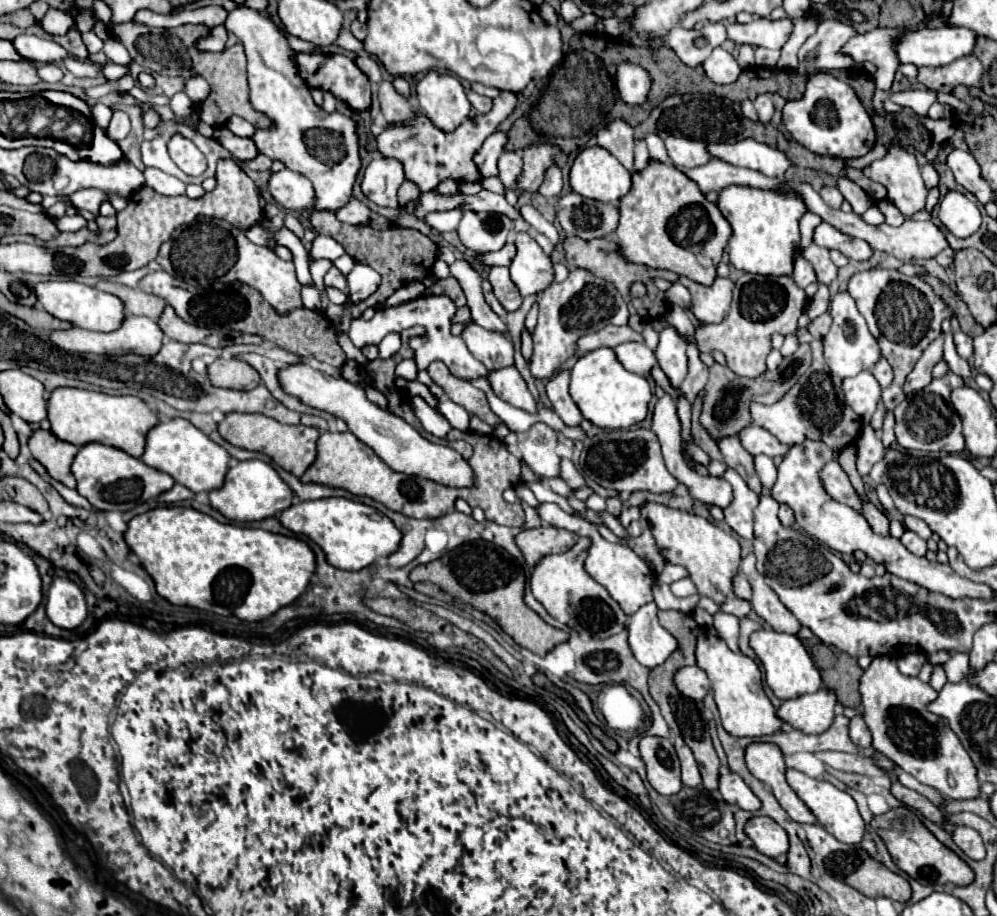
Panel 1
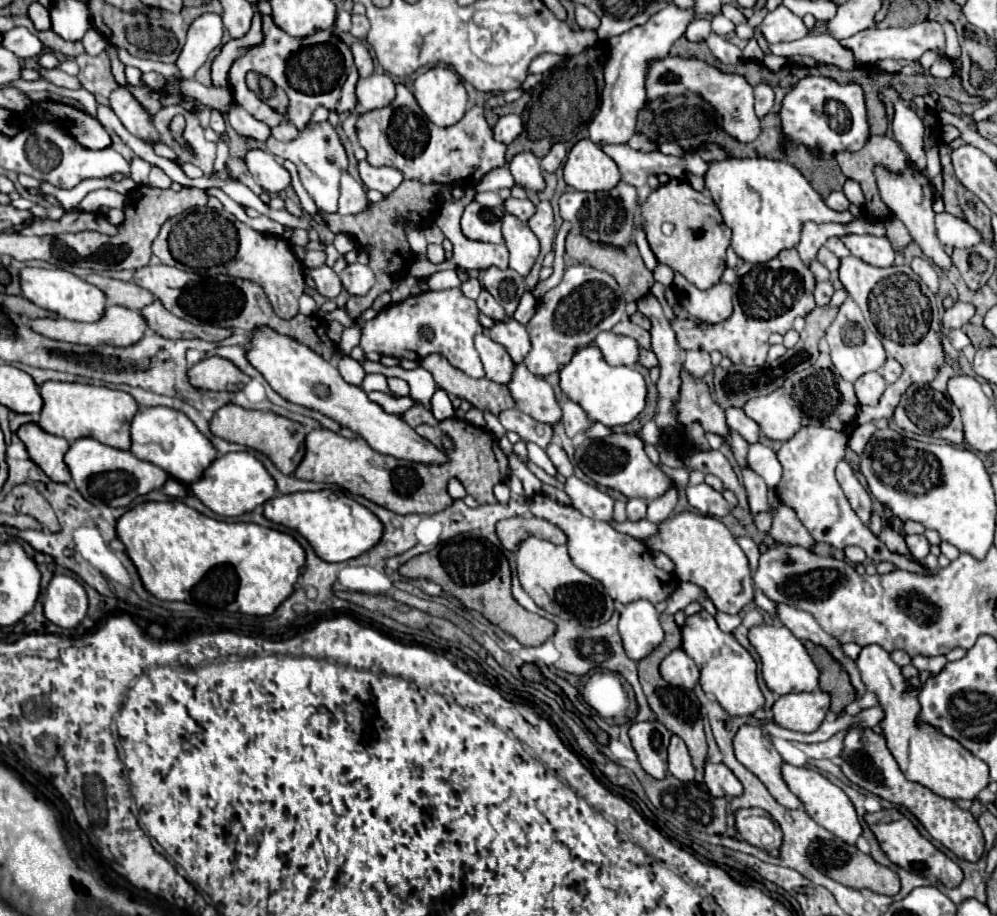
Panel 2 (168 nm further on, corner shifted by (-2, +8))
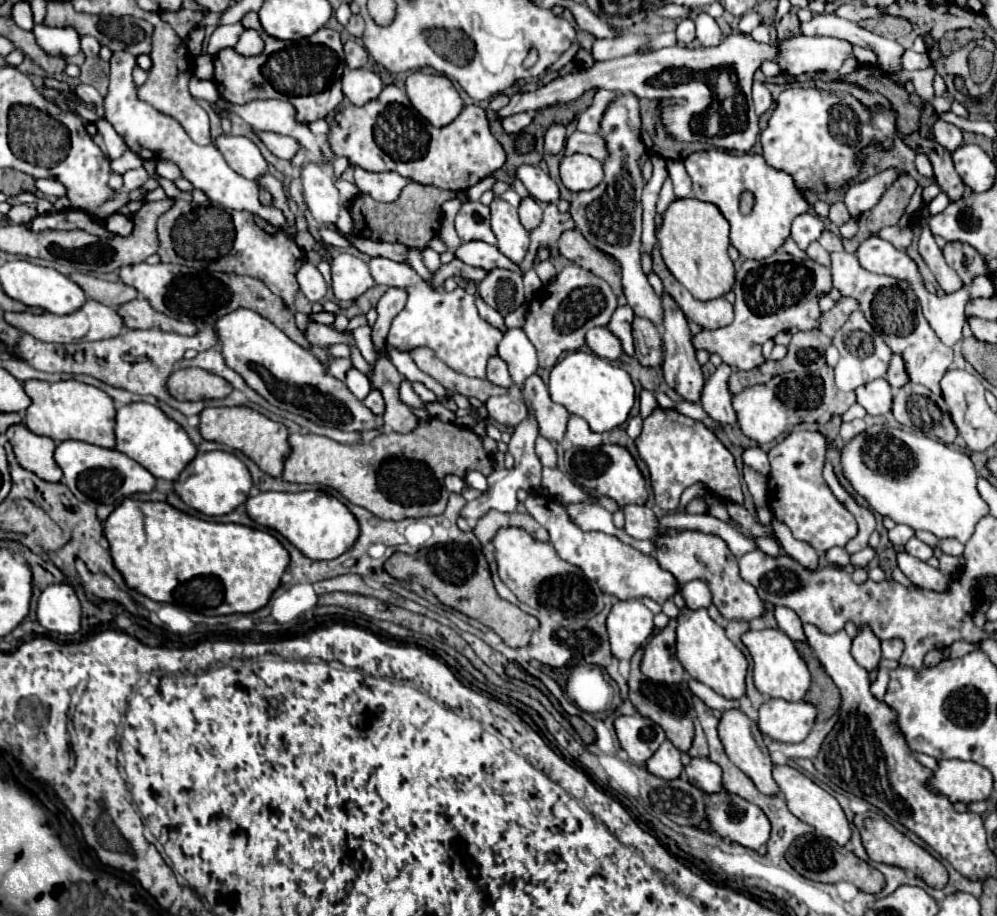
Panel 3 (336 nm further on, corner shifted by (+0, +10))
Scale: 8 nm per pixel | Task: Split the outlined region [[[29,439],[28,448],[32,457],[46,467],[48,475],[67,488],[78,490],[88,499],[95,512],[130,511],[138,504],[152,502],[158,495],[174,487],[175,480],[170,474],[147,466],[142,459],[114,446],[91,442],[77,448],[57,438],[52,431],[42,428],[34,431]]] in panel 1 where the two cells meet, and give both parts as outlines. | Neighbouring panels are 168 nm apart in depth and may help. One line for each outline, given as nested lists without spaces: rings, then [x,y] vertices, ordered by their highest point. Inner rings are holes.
[[[42,428],[34,431],[29,439],[28,448],[32,457],[46,467],[48,475],[67,488],[76,489],[76,478],[72,475],[71,466],[79,448],[60,440],[52,431]]]
[[[99,442],[81,446],[76,453],[71,470],[76,478],[76,490],[88,499],[95,512],[130,511],[138,504],[152,502],[158,495],[174,487],[175,483],[170,474],[147,466],[142,459],[130,456],[120,448]]]

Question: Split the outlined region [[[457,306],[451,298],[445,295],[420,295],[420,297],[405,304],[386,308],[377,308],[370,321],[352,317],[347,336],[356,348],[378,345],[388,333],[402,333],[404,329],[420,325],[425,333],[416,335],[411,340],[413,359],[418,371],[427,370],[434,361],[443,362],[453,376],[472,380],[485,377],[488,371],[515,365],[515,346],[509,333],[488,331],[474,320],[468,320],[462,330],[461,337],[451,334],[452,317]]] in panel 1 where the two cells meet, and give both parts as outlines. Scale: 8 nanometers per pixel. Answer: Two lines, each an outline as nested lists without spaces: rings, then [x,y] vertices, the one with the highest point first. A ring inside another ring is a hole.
[[[420,295],[420,297],[405,304],[386,308],[377,308],[374,316],[370,321],[361,318],[352,317],[350,328],[348,328],[347,336],[350,337],[356,348],[364,348],[369,345],[378,345],[388,333],[402,333],[404,329],[420,325],[425,329],[425,333],[416,335],[411,340],[413,349],[413,359],[418,367],[418,371],[427,370],[434,361],[443,362],[453,376],[463,378],[464,380],[472,380],[475,378],[485,377],[488,374],[487,368],[477,360],[466,346],[461,337],[451,334],[453,326],[452,317],[456,312],[457,306],[452,302],[451,298],[445,295]]]
[[[468,320],[461,338],[468,351],[480,360],[488,371],[515,365],[515,346],[509,333],[488,331],[474,320]]]

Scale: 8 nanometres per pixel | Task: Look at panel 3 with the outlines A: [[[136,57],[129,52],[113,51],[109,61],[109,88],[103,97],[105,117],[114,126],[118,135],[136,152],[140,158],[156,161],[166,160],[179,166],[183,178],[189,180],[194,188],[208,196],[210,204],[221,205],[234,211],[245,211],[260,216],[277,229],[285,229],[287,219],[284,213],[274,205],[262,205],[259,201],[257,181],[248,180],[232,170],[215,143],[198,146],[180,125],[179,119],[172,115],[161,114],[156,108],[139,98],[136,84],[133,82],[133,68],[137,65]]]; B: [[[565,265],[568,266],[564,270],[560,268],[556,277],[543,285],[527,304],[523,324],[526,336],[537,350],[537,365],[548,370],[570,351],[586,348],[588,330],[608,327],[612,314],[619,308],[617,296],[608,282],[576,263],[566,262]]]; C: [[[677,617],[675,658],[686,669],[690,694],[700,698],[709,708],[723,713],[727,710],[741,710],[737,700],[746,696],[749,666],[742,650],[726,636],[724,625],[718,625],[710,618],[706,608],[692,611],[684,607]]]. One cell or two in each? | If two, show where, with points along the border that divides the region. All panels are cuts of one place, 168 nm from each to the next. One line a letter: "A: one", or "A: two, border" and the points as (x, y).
A: one
B: one
C: two, border (687, 678), (697, 679), (724, 697), (736, 701)

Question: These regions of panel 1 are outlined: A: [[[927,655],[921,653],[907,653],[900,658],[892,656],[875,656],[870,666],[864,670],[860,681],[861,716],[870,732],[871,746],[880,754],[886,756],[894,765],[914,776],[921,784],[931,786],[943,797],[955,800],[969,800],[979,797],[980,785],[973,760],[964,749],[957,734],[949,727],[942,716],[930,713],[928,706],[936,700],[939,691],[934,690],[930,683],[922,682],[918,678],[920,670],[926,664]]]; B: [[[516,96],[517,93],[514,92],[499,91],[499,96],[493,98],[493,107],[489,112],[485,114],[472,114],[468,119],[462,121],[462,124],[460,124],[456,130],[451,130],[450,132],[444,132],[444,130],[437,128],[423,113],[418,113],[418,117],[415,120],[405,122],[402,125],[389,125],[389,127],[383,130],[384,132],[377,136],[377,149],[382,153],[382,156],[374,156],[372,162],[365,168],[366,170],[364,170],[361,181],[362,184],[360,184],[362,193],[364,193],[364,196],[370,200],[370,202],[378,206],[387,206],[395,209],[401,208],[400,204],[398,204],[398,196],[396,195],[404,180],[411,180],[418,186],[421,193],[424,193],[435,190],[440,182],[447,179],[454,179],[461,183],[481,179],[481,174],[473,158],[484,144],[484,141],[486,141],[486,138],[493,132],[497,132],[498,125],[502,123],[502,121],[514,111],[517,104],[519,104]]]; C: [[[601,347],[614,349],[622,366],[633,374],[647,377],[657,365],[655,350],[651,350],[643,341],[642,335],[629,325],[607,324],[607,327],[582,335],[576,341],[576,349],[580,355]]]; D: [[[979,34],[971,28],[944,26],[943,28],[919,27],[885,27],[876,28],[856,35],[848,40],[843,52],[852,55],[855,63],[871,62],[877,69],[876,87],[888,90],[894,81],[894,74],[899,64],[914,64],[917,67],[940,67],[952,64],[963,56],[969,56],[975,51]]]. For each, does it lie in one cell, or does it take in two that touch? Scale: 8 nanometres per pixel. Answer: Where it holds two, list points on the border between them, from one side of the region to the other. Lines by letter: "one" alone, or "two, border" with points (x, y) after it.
A: two, border (897, 658), (897, 667), (906, 675), (914, 675), (916, 677)
B: two, border (382, 155), (395, 158), (403, 167), (406, 179)
C: two, border (642, 341), (626, 341), (612, 348)
D: two, border (917, 28), (906, 31), (893, 46), (893, 52), (900, 63)

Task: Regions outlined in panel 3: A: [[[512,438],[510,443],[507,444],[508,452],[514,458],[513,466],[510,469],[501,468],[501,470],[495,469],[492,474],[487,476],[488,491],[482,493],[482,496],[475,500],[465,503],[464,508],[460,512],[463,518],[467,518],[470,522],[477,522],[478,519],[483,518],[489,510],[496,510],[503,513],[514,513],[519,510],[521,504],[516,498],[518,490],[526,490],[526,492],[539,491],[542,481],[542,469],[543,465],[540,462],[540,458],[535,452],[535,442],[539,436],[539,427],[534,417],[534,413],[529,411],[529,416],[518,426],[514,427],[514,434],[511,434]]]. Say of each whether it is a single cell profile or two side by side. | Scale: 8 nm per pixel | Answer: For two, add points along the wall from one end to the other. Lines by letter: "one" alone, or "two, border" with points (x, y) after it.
A: one

